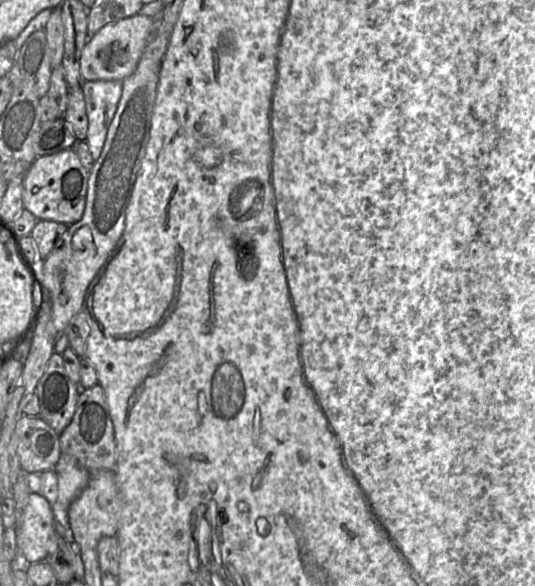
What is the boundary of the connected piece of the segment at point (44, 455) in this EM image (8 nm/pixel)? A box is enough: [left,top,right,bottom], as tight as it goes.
[16,415,61,475]

